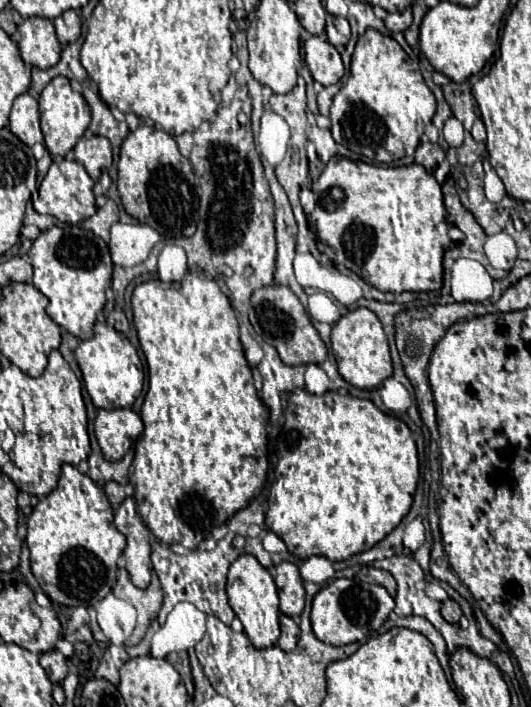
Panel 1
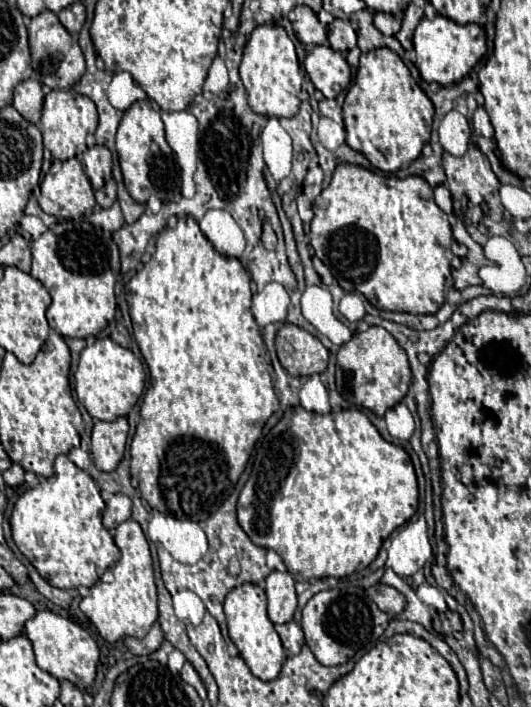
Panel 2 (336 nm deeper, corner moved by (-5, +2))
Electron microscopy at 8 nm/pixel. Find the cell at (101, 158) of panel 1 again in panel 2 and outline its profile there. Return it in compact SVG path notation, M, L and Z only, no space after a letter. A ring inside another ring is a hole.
M93 146L83 154L83 166L91 186L99 190L111 178L111 152L105 146Z

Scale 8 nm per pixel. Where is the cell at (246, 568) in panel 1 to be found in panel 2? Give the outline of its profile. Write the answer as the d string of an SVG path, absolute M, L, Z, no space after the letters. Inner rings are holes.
M243 584L243 586L233 588L225 600L225 618L227 618L229 638L237 646L239 656L249 666L251 674L263 682L275 680L281 672L281 664L287 658L287 654L279 640L279 634L275 632L273 622L267 616L265 592L257 584Z

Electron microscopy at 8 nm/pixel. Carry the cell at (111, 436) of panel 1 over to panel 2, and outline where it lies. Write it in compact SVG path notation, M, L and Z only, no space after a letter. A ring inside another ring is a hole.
M117 418L113 422L97 420L93 426L93 444L91 454L93 462L101 472L115 470L123 458L127 444L129 424L127 418Z

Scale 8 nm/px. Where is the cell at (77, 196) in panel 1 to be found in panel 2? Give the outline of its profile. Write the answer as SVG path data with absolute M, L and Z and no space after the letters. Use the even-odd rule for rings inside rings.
M77 158L71 160L53 160L47 176L33 191L33 196L37 200L41 210L51 216L67 218L67 220L79 220L85 210L91 210L95 206L95 192L91 188L89 178L85 176L83 164Z

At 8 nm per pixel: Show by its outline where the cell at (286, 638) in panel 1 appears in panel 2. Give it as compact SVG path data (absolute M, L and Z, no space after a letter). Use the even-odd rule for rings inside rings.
M293 620L287 622L287 624L275 626L275 630L277 630L277 634L279 634L279 638L281 638L281 642L283 642L283 646L285 646L285 650L287 650L289 654L297 654L297 652L301 650L301 646L305 644L305 640L303 640L303 630L301 630L301 626L295 624Z

